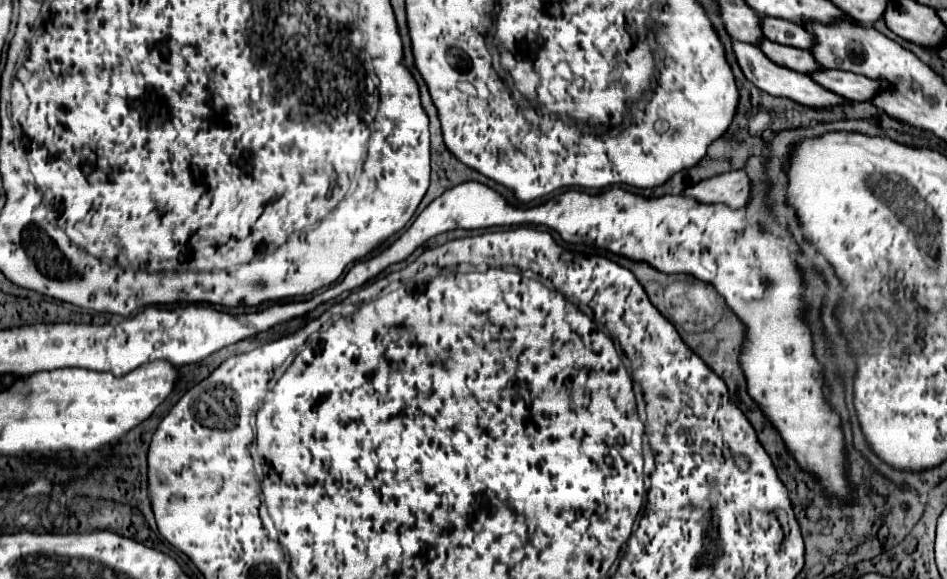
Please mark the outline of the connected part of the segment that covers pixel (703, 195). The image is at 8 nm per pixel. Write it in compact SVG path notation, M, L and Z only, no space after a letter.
M744 171L720 173L690 185L682 195L702 203L724 203L730 209L740 209L748 201L748 177Z

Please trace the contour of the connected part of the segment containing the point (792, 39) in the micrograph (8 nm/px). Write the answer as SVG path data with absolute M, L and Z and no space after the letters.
M760 15L760 17L762 17L762 31L766 39L798 49L808 49L814 45L812 35L802 25L784 19L770 19L768 15Z

